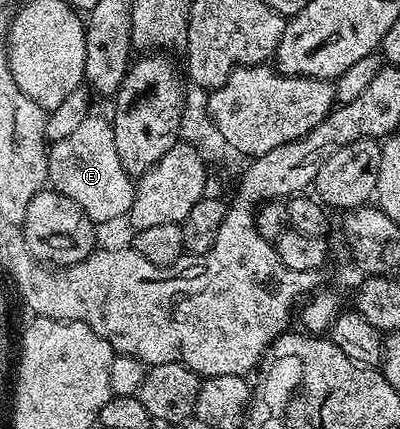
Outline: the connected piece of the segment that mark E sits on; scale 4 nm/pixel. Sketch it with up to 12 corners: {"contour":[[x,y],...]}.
{"contour":[[113,126],[49,144],[46,178],[95,224],[129,216],[135,180]]}

